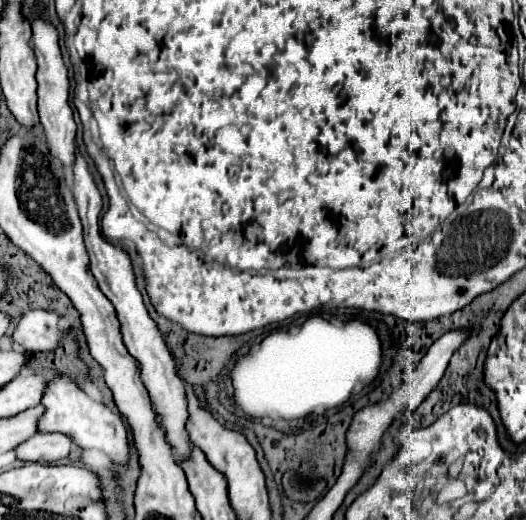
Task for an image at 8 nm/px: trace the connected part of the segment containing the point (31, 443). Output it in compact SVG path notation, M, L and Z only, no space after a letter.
M40 432L38 436L32 436L30 440L26 440L26 444L16 448L16 454L20 460L26 460L26 462L50 464L62 458L68 458L72 444L74 444L72 438L66 434L42 434Z

